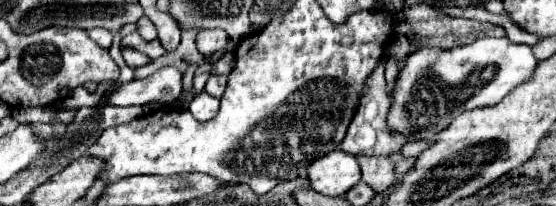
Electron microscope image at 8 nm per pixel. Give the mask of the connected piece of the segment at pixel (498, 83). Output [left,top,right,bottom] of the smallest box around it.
[388,38,538,140]

